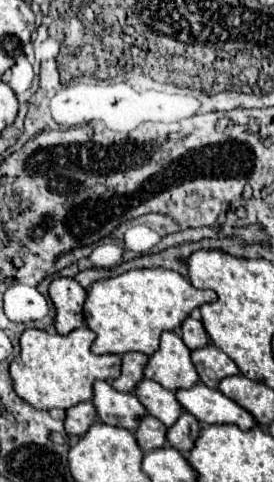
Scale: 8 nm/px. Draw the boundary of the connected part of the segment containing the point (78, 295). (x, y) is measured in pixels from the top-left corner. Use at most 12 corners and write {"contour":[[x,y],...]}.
{"contour":[[54,279],[54,327],[68,335],[86,323],[86,289],[76,279]]}

